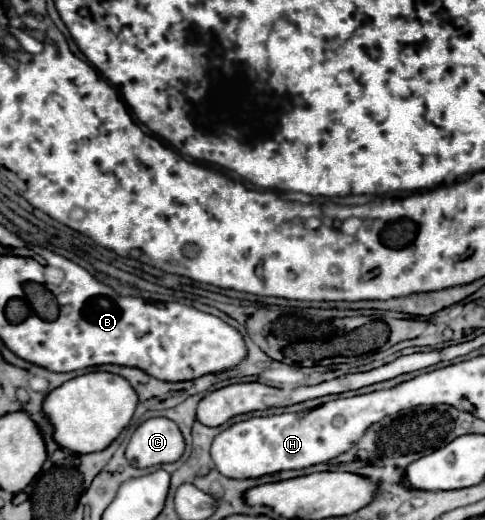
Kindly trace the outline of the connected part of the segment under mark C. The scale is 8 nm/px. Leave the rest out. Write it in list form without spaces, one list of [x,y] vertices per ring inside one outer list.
[[[166,417],[144,421],[126,447],[126,459],[132,467],[146,469],[162,463],[174,463],[184,453],[184,439],[176,423]]]

